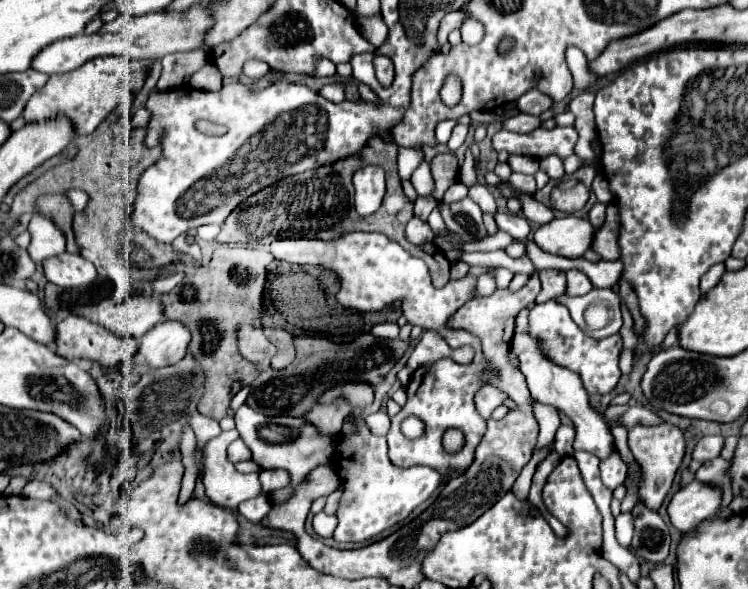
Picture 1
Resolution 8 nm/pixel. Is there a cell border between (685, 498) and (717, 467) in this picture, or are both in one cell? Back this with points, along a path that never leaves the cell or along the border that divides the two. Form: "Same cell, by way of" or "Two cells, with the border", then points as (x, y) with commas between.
Two cells, with the border (696, 479), (696, 481), (700, 481), (700, 483), (704, 483), (704, 485), (711, 485), (712, 487), (717, 487), (717, 490), (721, 491), (720, 507)

